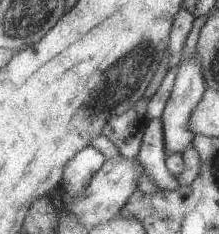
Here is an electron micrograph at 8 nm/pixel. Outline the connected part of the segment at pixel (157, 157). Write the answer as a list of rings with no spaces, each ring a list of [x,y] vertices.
[[[160,117],[150,119],[145,130],[142,152],[138,158],[143,162],[145,174],[154,179],[155,185],[164,191],[173,191],[181,186],[166,166],[167,150],[165,149],[163,121]]]

